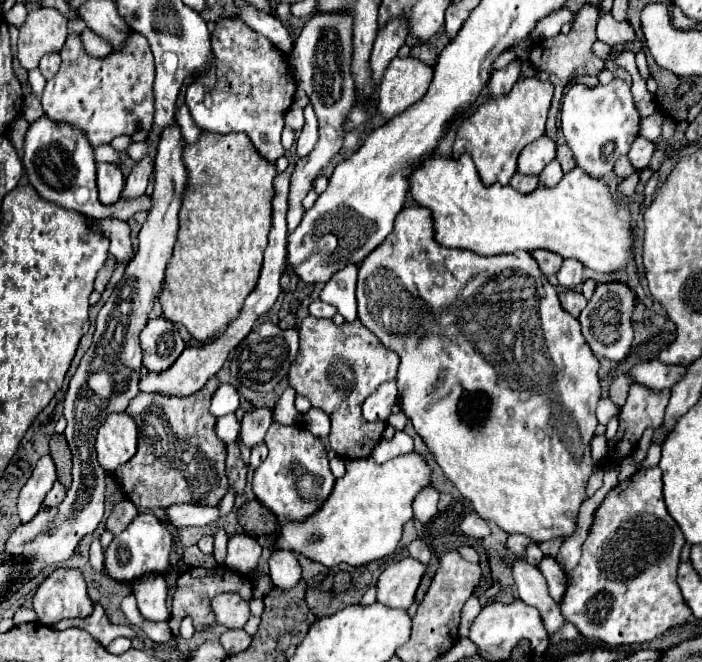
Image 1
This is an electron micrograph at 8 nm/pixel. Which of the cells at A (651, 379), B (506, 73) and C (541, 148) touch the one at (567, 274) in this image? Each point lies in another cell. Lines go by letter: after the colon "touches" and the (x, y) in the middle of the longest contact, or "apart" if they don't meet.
A: apart
B: apart
C: apart

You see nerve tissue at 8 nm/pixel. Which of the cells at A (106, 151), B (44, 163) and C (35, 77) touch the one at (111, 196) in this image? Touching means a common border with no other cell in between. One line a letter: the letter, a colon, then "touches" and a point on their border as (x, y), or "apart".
A: touches (108, 162)
B: touches (97, 192)
C: apart

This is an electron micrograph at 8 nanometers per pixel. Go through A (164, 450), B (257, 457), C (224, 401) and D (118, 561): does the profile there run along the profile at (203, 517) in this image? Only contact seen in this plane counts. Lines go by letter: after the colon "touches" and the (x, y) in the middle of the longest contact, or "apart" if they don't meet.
A: touches (190, 503)
B: apart
C: apart
D: touches (171, 527)

